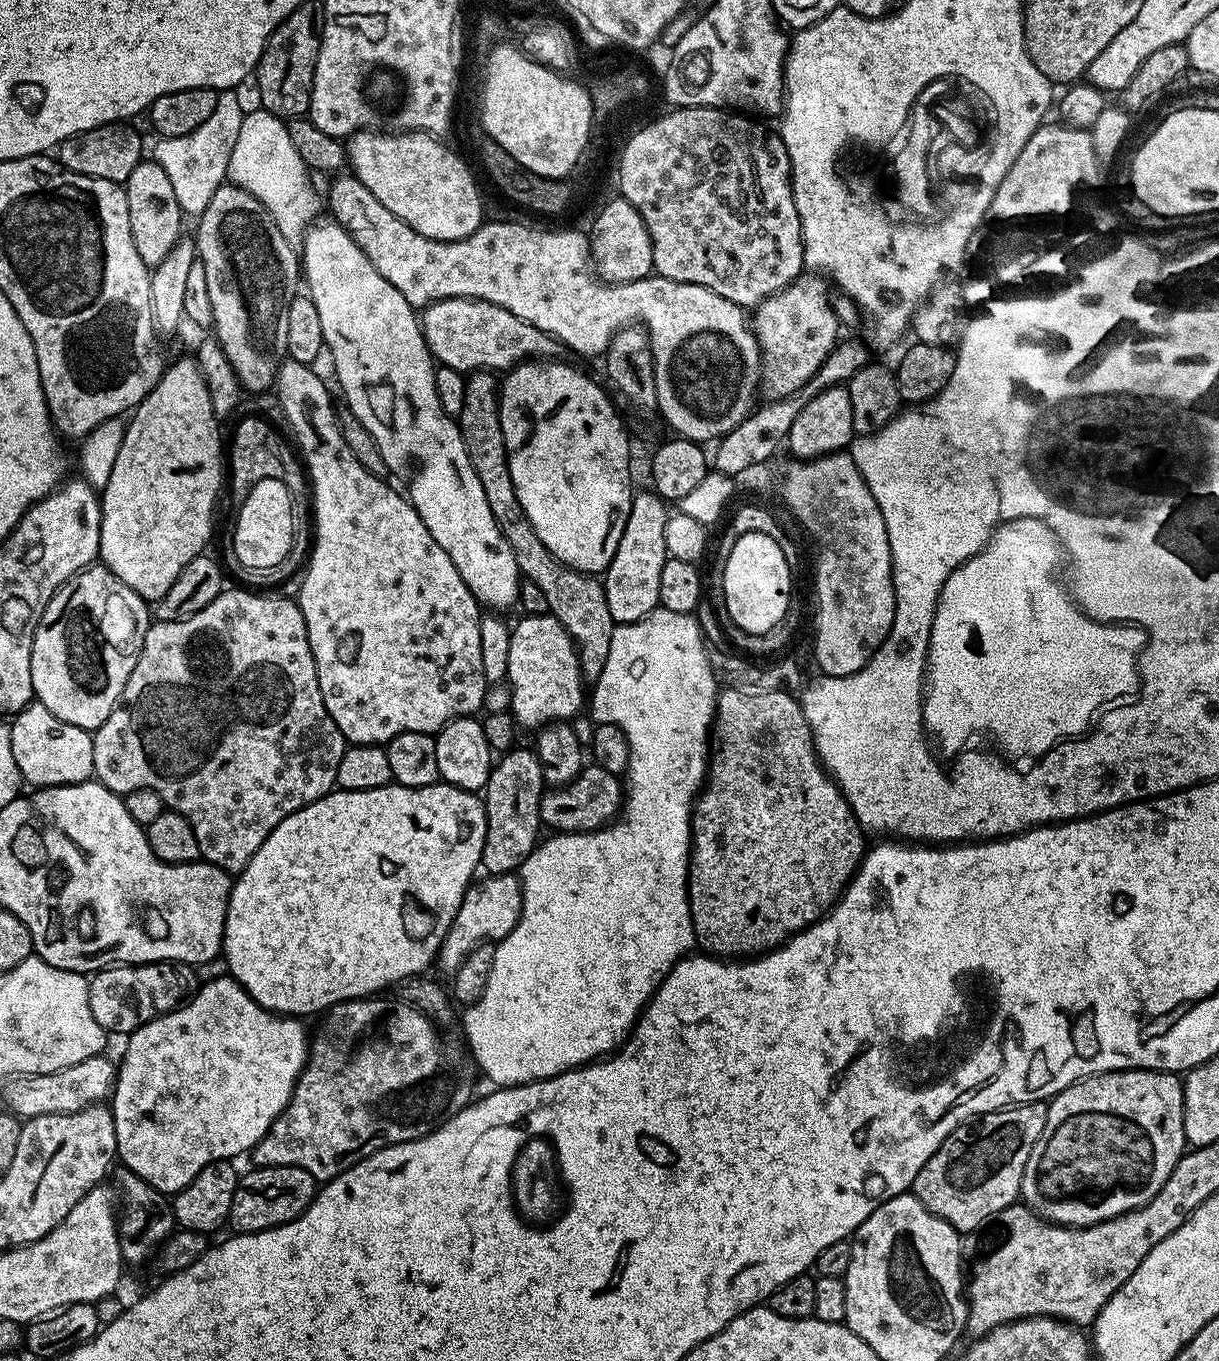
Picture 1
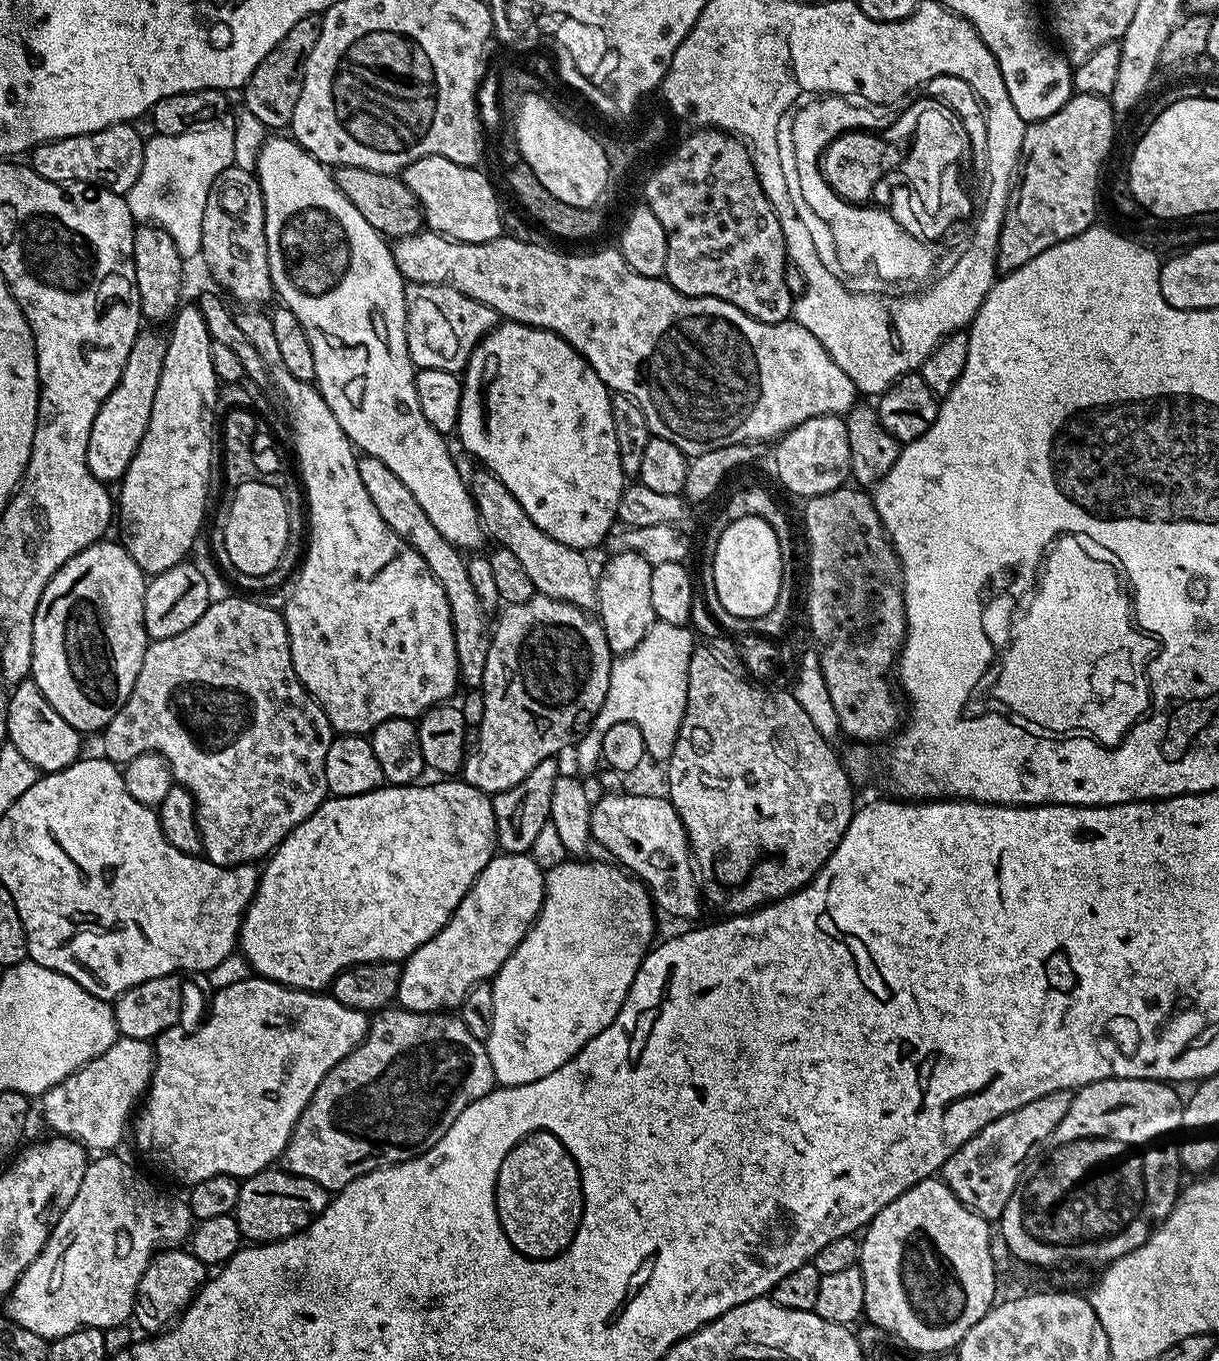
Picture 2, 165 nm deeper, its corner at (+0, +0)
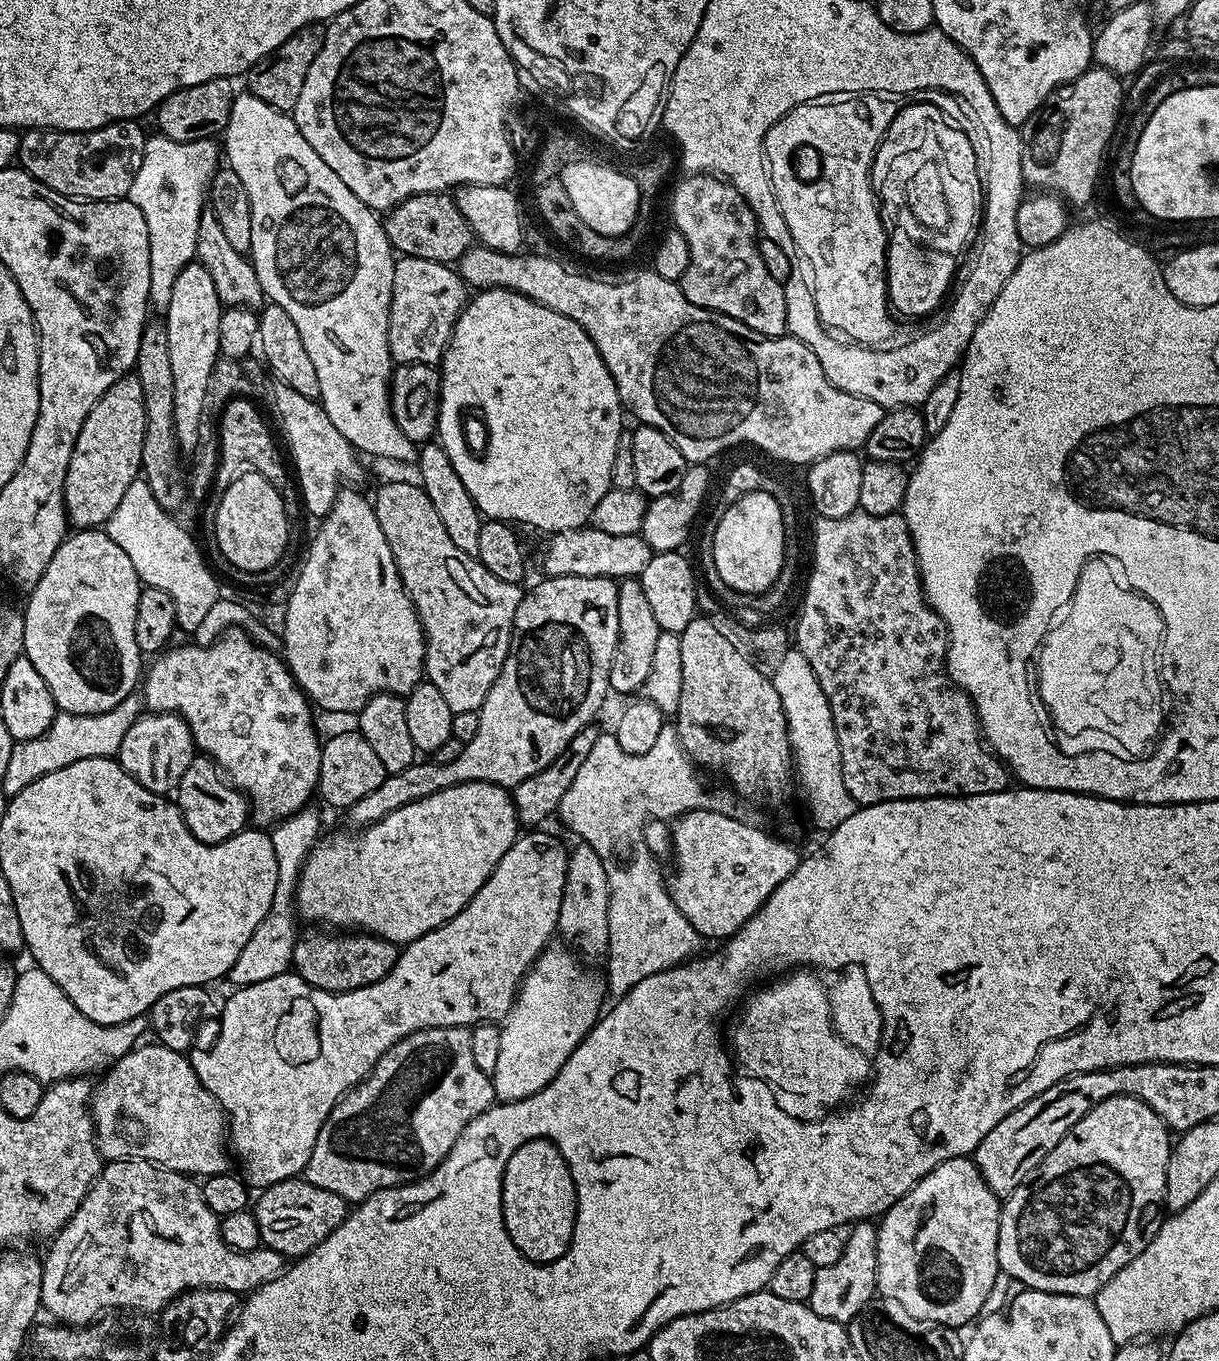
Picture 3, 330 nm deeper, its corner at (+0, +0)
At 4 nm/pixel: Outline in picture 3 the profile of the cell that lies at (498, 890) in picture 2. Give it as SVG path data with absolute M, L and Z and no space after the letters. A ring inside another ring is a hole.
M528 830L517 835L510 850L506 850L506 854L502 854L502 862L498 862L498 866L494 866L490 878L486 878L482 890L478 890L478 894L474 894L472 901L458 914L454 914L454 918L450 918L442 926L422 934L422 938L413 940L411 944L407 945L401 951L398 962L394 962L394 970L390 970L390 974L386 974L386 978L382 978L365 988L334 993L311 988L304 979L296 975L295 971L289 970L278 974L278 978L266 978L266 982L254 982L254 986L236 988L233 991L233 996L225 1004L222 1004L218 1012L220 1033L217 1034L216 1041L205 1052L193 1051L190 1059L202 1086L206 1086L206 1090L210 1090L210 1094L214 1094L214 1098L224 1108L226 1132L230 1137L231 1151L234 1153L235 1159L236 1156L240 1159L241 1170L239 1169L239 1171L242 1173L243 1179L253 1189L263 1190L269 1188L271 1184L299 1177L303 1173L305 1166L310 1162L310 1154L314 1154L314 1142L318 1142L318 1130L322 1130L330 1110L334 1110L336 1103L348 1093L349 1088L359 1084L372 1073L372 1068L378 1062L378 1058L382 1058L382 1054L386 1054L386 1050L394 1042L398 1042L409 1036L411 1032L417 1032L423 1028L463 1028L485 1022L500 1022L507 1017L508 1011L512 1009L512 1003L516 1001L516 993L520 990L524 975L531 970L533 962L544 953L544 949L549 947L551 940L548 939L551 936L555 937L558 932L556 923L560 913L562 890L566 886L569 849L564 848L563 842L558 837L540 831L544 830Z

